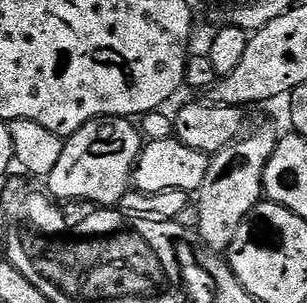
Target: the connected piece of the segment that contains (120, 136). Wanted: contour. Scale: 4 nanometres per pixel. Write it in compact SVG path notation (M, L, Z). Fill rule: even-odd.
M107 115L84 123L74 135L65 139L65 148L55 169L47 176L48 194L54 200L82 199L89 205L109 209L120 204L121 198L131 190L133 169L141 156L143 138L134 120L129 117Z

